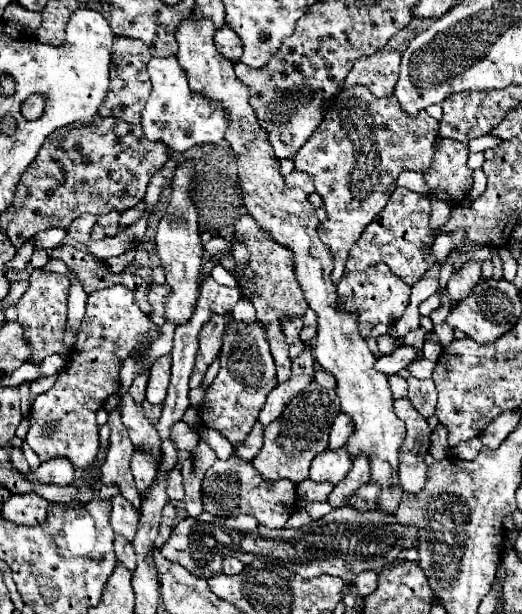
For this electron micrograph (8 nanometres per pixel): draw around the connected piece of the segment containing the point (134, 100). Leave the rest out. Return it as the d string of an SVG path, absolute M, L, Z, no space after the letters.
M118 36L112 46L112 72L110 72L110 92L108 100L104 100L104 108L100 108L100 116L116 116L130 124L138 124L142 120L142 110L150 96L150 80L146 72L146 64L150 60L148 46L142 40Z

